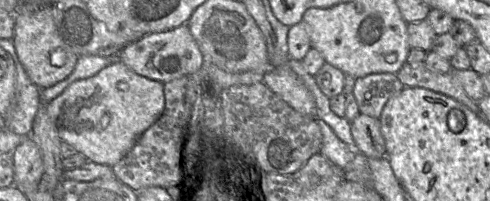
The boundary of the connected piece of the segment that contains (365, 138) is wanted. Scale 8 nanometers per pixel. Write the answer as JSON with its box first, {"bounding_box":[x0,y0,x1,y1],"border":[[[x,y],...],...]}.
{"bounding_box":[351,114,386,158],"border":[[[359,114],[351,123],[354,149],[367,158],[386,157],[386,145],[381,133],[380,120],[365,114]]]}

